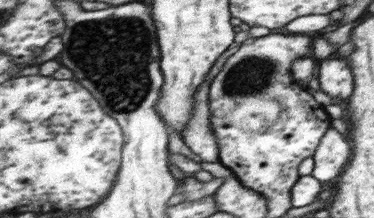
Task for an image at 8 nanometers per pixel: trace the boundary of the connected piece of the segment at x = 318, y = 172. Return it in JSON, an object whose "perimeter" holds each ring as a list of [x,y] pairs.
{"perimeter":[[[333,127],[327,130],[312,158],[310,176],[318,182],[332,181],[340,176],[351,157],[349,144]]]}

